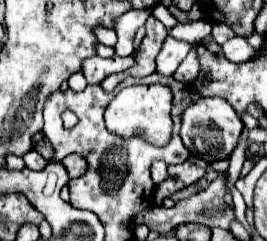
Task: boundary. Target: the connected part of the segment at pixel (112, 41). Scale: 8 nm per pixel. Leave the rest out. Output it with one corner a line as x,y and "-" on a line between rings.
95,28
95,36
101,44
105,46
115,46
117,44
117,34
115,30
109,30
109,28

